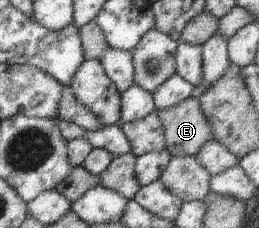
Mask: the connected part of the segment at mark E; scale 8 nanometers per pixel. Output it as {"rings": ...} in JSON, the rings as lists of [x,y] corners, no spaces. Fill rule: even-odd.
{"rings":[[[197,96],[157,113],[163,127],[165,150],[171,156],[197,156],[201,147],[215,140]]]}

